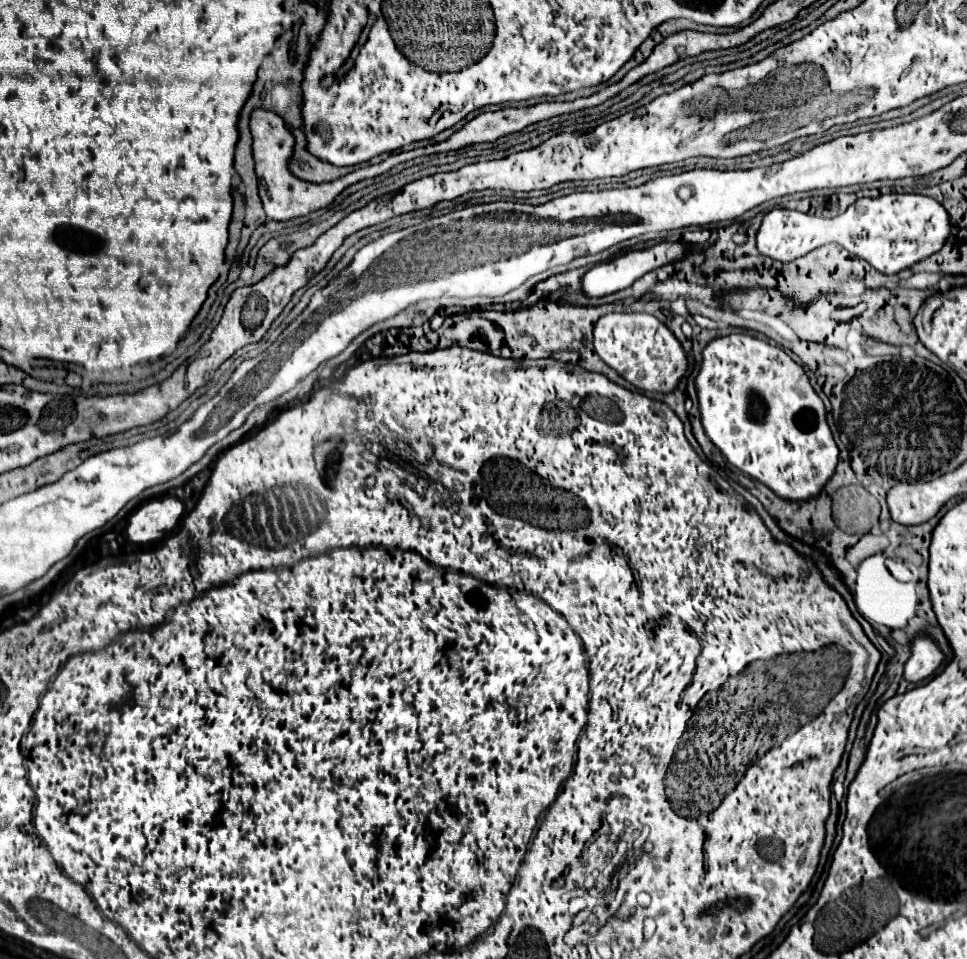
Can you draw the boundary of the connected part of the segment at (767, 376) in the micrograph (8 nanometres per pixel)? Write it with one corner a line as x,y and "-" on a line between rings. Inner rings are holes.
744,332
714,338
702,350
702,364
694,384
704,434
732,466
766,484
776,496
788,502
812,500
824,490
826,482
836,472
838,446
828,428
822,398
812,388
804,368
796,364
782,348

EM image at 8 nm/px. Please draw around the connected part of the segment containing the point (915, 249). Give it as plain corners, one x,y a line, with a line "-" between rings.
886,194
878,198
860,198
844,214
830,220
796,210
774,208
762,220
756,234
756,248
772,260
792,262
814,248
838,242
848,252
870,262
882,274
898,274
938,252
948,236
948,212
940,202
922,194

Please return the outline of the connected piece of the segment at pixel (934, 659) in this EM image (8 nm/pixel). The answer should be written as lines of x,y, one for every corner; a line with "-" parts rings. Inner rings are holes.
918,636
912,642
912,654
904,664
904,678
910,682
920,682
934,676
944,664
944,654
926,636

